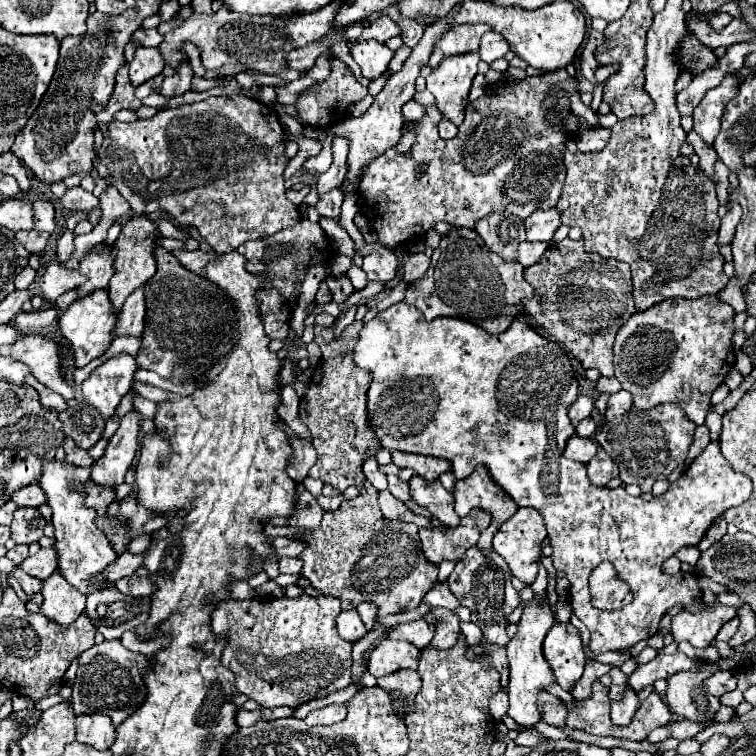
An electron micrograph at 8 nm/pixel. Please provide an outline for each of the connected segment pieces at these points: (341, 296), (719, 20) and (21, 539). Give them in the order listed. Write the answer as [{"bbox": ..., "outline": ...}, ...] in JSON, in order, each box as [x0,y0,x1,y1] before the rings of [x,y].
[{"bbox":[325,274,355,304],"outline":[[[331,274],[331,276],[327,276],[325,282],[329,284],[333,302],[337,302],[337,304],[343,304],[343,302],[355,292],[355,288],[353,288],[351,280],[347,278],[347,274],[341,274],[341,276],[333,276],[333,274]]]},{"bbox":[689,14,733,30],"outline":[[[689,14],[691,18],[707,18],[707,16],[711,16],[711,20],[709,20],[709,24],[711,24],[711,28],[713,30],[723,30],[731,20],[733,20],[733,16],[729,16],[729,14]]]},{"bbox":[11,508,45,546],"outline":[[[19,508],[15,510],[15,518],[11,524],[11,540],[23,546],[39,542],[39,538],[43,536],[43,526],[45,518],[37,508]]]}]

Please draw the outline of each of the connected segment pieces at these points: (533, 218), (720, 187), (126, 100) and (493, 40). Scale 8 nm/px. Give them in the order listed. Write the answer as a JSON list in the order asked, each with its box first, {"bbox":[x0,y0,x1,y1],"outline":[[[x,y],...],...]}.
[{"bbox":[527,208,561,242],"outline":[[[557,208],[551,210],[535,210],[527,220],[527,240],[529,242],[551,242],[553,234],[561,226],[561,212]]]},{"bbox":[711,160,730,205],"outline":[[[721,160],[715,162],[714,168],[715,174],[711,179],[716,185],[717,198],[720,205],[726,205],[729,196],[727,188],[729,186],[730,169]]]},{"bbox":[97,64,143,124],"outline":[[[123,64],[115,76],[115,90],[113,90],[113,96],[109,100],[109,104],[105,106],[103,112],[99,112],[97,116],[97,122],[99,124],[107,124],[111,122],[113,114],[117,114],[119,110],[123,108],[129,108],[129,110],[137,110],[141,108],[143,102],[135,96],[135,86],[131,84],[129,80],[129,66]]]},{"bbox":[479,30,509,64],"outline":[[[489,30],[489,32],[481,38],[479,54],[481,54],[481,60],[483,60],[483,62],[491,64],[493,60],[503,58],[507,52],[509,52],[509,44],[507,44],[507,40],[505,40],[501,34]]]}]

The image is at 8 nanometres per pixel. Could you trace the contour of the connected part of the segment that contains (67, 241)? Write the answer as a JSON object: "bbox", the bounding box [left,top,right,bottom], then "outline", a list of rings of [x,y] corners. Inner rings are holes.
{"bbox":[57,232,75,262],"outline":[[[65,232],[59,240],[57,240],[57,256],[59,256],[59,262],[67,262],[75,250],[75,244],[73,244],[73,238],[75,234],[73,232]]]}

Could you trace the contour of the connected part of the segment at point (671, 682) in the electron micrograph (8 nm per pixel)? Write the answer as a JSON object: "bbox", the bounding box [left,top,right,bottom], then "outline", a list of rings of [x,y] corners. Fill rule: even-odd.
{"bbox":[667,670,719,722],"outline":[[[689,670],[689,672],[677,672],[667,678],[667,704],[671,712],[675,712],[681,718],[687,720],[699,720],[707,722],[715,712],[719,710],[719,700],[713,698],[707,688],[705,680],[713,674],[711,670]]]}

